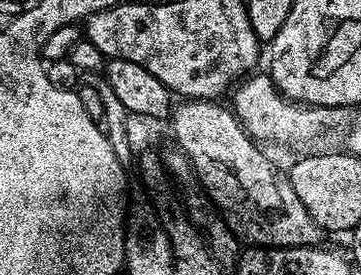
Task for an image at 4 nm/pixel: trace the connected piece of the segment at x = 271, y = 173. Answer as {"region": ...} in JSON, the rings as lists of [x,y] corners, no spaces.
{"region":[[[181,99],[172,106],[171,122],[173,121],[173,137],[172,140],[180,145],[183,151],[187,151],[187,155],[193,164],[194,174],[199,178],[200,184],[203,186],[206,193],[209,194],[209,200],[213,202],[221,211],[221,216],[229,223],[230,229],[237,234],[238,238],[244,239],[245,237],[257,247],[280,247],[283,249],[294,249],[296,245],[321,245],[323,239],[323,231],[315,223],[315,219],[311,219],[311,215],[307,211],[307,207],[303,207],[303,203],[299,203],[299,195],[295,195],[295,187],[291,187],[289,182],[289,174],[284,168],[280,169],[267,154],[264,153],[262,146],[254,141],[245,128],[241,126],[240,121],[237,119],[236,113],[232,108],[226,107],[225,109],[213,99]]]}

